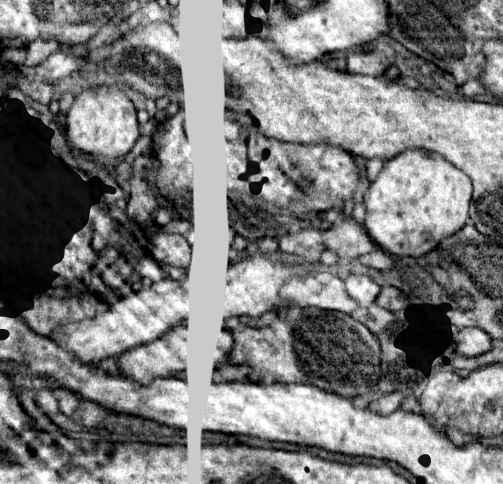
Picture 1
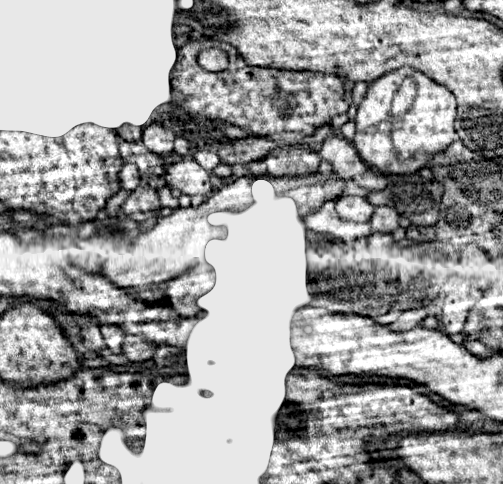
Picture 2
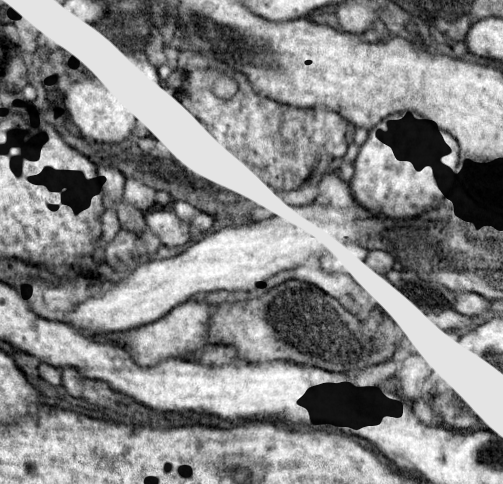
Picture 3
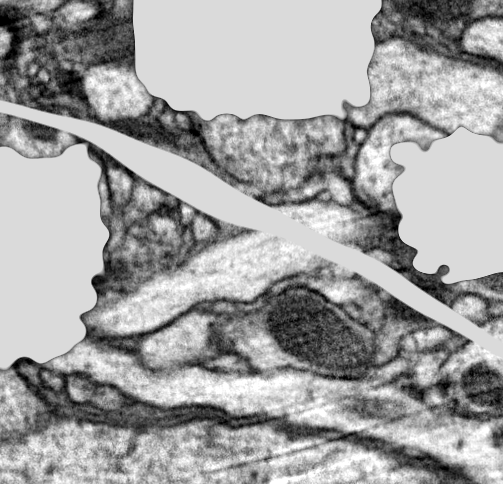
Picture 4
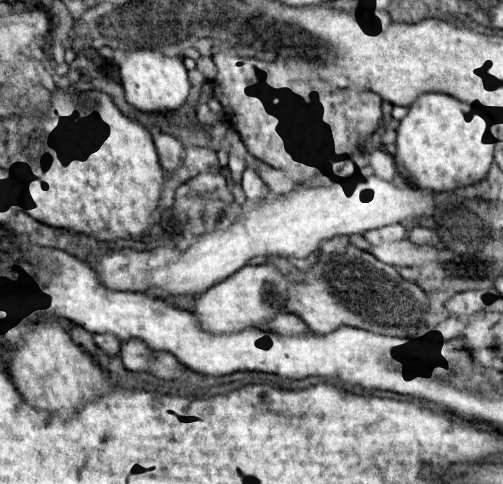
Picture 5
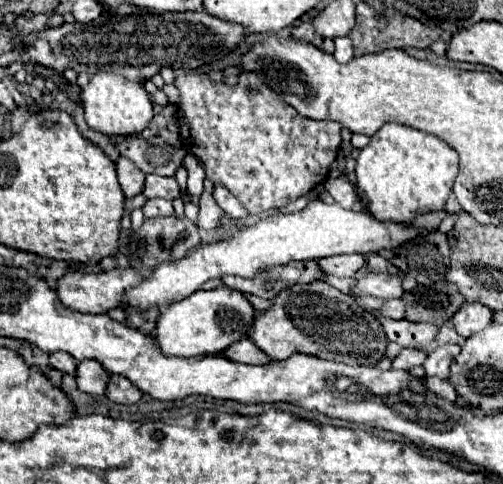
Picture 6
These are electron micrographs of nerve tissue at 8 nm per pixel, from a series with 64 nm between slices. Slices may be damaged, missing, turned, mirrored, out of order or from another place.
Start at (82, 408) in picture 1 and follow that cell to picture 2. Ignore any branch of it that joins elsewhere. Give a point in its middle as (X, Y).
(137, 348)

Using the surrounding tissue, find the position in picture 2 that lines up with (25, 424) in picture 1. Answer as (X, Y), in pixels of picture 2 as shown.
(71, 359)

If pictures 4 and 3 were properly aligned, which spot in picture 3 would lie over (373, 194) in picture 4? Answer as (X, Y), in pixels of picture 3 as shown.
(374, 196)

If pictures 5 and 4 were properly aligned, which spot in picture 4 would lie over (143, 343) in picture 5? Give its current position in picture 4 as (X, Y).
(90, 378)

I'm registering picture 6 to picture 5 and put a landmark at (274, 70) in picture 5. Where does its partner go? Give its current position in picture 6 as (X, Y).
(235, 95)

